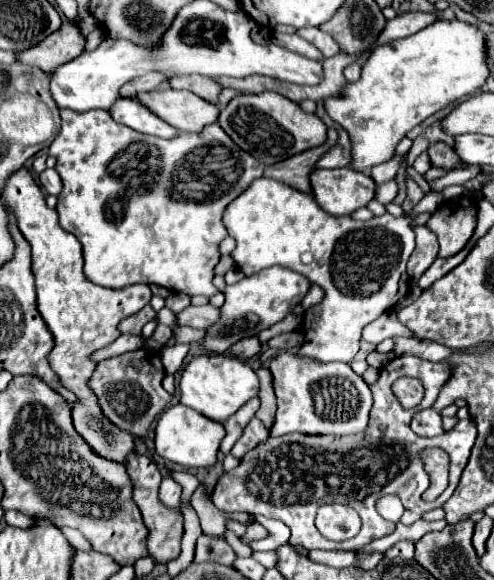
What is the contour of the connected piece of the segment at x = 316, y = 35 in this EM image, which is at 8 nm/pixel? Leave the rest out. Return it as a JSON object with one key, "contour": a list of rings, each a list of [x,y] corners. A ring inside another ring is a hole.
{"contour":[[[301,28],[301,30],[297,30],[297,34],[301,38],[305,38],[307,42],[311,42],[313,46],[317,46],[325,58],[329,58],[329,56],[333,56],[333,54],[339,52],[337,42],[329,34],[321,32],[319,28]]]}

